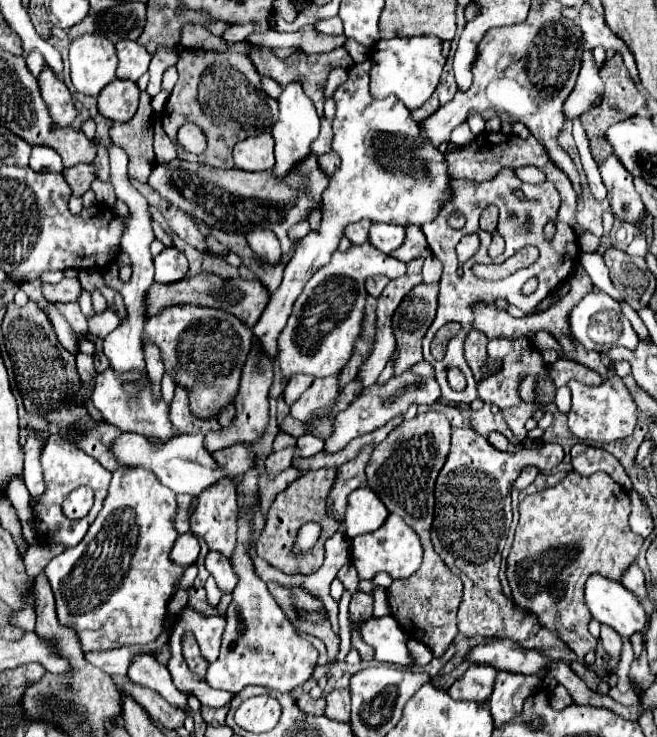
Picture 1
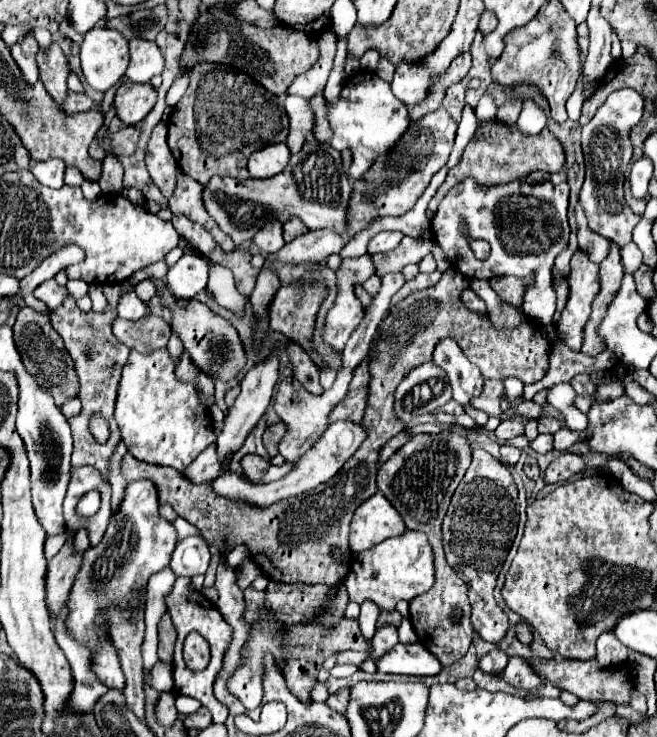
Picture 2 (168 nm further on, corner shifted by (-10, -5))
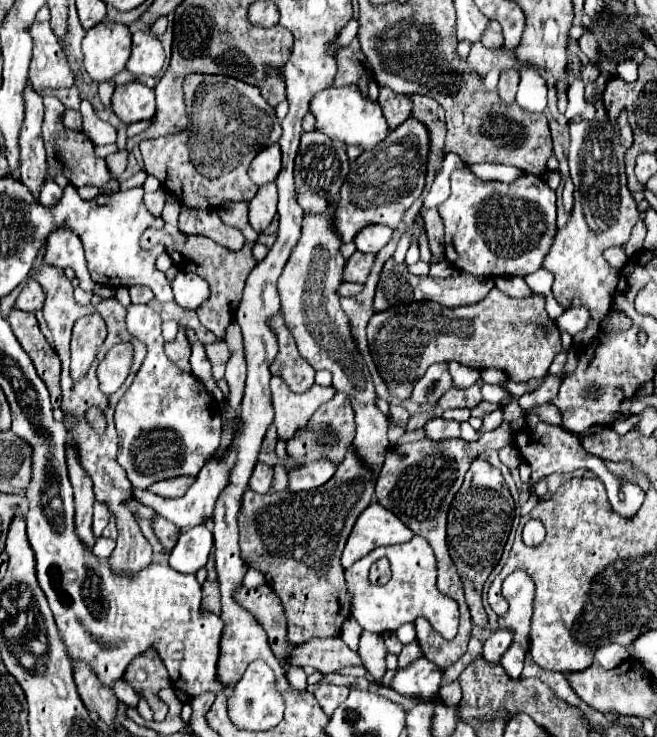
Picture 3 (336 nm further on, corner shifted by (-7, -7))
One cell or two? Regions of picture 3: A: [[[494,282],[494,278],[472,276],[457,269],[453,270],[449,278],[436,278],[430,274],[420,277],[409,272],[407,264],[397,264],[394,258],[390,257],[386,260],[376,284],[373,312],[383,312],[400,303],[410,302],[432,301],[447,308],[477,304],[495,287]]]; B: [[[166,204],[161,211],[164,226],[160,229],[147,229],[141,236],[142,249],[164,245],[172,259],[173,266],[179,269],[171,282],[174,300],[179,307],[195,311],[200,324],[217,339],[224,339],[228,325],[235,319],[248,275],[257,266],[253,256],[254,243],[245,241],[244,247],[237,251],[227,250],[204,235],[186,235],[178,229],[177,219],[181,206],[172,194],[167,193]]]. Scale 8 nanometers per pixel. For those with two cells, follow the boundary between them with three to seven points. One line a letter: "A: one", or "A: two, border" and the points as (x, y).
A: one
B: two, border (179, 269), (182, 268), (196, 273), (209, 286), (210, 292), (207, 299), (195, 311)

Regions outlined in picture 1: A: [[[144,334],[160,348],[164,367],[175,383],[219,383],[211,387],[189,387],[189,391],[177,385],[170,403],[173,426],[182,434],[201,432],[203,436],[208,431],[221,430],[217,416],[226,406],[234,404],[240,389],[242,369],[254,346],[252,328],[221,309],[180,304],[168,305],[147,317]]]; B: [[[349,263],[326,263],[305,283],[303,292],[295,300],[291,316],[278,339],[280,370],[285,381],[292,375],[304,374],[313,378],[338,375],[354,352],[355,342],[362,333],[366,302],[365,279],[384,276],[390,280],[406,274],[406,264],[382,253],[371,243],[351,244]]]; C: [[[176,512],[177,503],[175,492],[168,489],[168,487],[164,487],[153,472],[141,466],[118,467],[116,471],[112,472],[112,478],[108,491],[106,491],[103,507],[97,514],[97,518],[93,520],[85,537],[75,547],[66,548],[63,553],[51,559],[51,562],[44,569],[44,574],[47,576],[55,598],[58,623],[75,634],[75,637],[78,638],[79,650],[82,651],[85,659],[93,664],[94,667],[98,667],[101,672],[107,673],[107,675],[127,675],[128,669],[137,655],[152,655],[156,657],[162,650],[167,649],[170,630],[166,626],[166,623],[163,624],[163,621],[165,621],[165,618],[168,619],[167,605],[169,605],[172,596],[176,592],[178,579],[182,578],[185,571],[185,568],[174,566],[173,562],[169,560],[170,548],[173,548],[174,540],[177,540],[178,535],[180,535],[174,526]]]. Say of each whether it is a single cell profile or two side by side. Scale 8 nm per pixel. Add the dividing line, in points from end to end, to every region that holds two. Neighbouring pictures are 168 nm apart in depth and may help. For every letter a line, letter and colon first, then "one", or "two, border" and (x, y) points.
A: two, border (189, 391), (189, 408), (199, 418), (207, 418), (211, 415), (216, 417)
B: one
C: two, border (165, 625), (151, 642), (130, 643), (119, 648), (90, 651), (84, 654)

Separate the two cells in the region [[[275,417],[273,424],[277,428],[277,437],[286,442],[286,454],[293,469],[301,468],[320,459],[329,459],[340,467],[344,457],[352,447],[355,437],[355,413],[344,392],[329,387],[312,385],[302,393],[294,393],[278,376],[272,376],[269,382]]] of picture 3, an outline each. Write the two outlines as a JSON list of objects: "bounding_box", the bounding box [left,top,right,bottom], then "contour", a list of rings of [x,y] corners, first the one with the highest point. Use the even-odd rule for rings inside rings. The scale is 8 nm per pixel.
[{"bounding_box":[269,376,337,441],"contour":[[[272,376],[269,388],[275,411],[273,424],[277,428],[277,437],[284,441],[295,437],[299,429],[304,429],[316,410],[337,392],[332,385],[323,387],[314,384],[306,392],[294,393],[278,376]]]},{"bounding_box":[285,391,356,469],"contour":[[[337,391],[326,404],[320,406],[318,410],[310,417],[307,426],[299,429],[295,437],[285,441],[286,454],[289,455],[289,463],[293,469],[301,468],[311,462],[319,462],[320,459],[329,459],[329,462],[335,463],[340,467],[344,457],[352,447],[355,437],[356,424],[355,413],[349,400],[346,400],[344,392]]]}]

